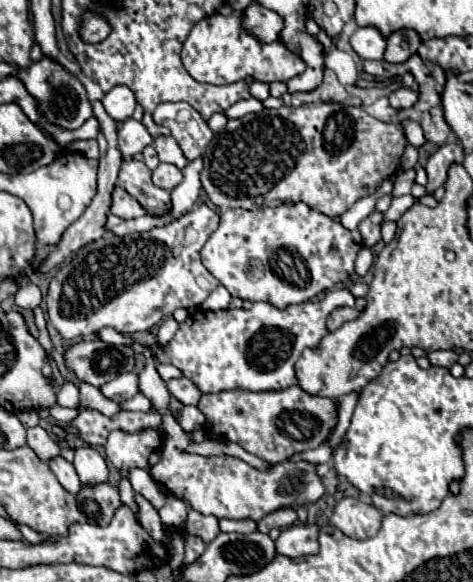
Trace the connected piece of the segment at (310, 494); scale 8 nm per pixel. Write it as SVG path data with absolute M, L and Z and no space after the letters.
M144 346L146 366L138 374L138 386L140 392L152 402L152 406L162 414L162 428L166 432L164 448L162 448L162 460L150 468L150 476L168 492L182 496L188 506L202 514L212 514L216 518L232 518L232 520L262 520L266 514L282 508L282 506L306 506L308 502L316 502L324 494L324 484L320 476L314 470L314 464L310 462L290 462L284 460L280 464L274 464L272 470L260 472L240 458L232 456L212 456L204 458L198 454L188 454L184 448L190 444L190 434L180 428L174 414L170 412L170 394L166 388L166 382L156 372L156 362L152 358L150 346Z

